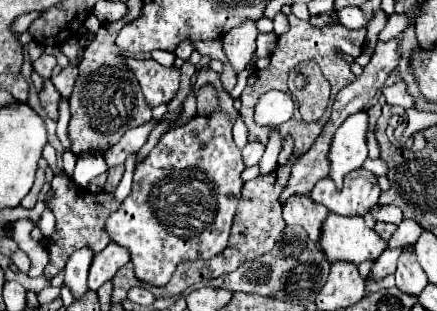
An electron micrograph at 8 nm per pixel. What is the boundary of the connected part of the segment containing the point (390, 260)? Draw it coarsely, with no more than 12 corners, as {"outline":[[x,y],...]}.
{"outline":[[402,248],[386,250],[366,280],[378,282],[394,274]]}

